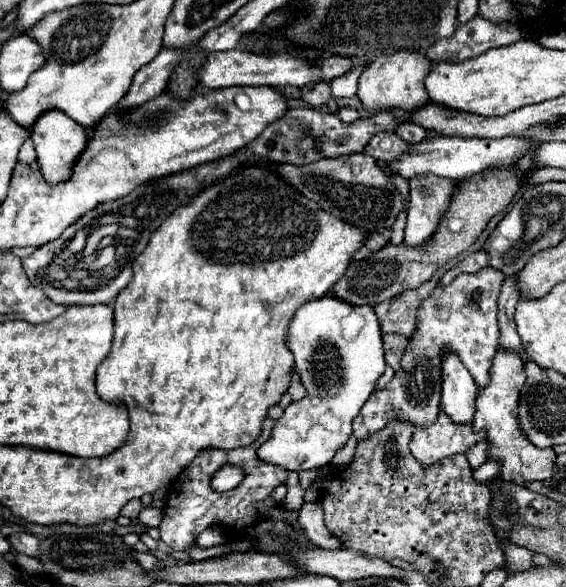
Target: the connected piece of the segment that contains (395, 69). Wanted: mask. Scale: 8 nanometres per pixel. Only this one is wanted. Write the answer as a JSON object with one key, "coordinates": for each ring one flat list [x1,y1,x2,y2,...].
{"coordinates":[[394,52,388,56,380,56,366,66,358,80,358,98,372,112,380,112,384,108,404,108,416,110,430,102,428,92,424,88,424,78,432,70,432,62,420,52]]}

